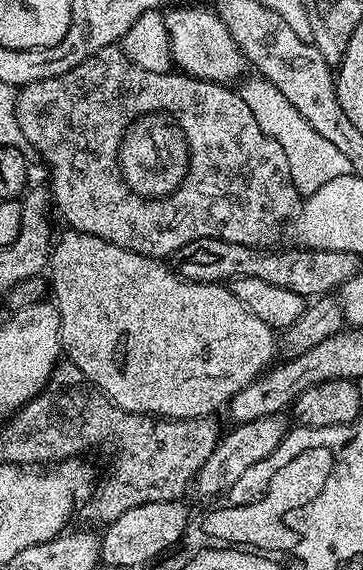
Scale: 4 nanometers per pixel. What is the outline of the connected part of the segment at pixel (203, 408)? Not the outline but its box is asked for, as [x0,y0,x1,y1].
[50,230,278,420]

